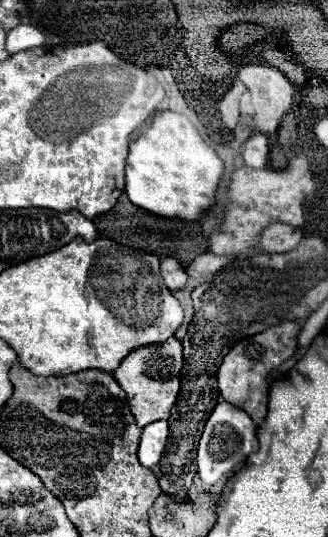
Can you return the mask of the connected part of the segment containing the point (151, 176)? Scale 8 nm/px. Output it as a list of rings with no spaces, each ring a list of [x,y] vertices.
[[[157,111],[147,127],[131,137],[127,167],[129,169],[125,171],[125,193],[129,201],[135,207],[145,209],[157,217],[181,221],[199,221],[215,205],[215,191],[221,183],[225,169],[221,157],[201,139],[195,125],[185,115],[173,111]]]

